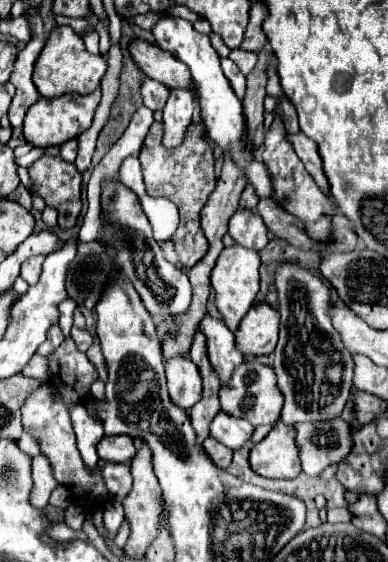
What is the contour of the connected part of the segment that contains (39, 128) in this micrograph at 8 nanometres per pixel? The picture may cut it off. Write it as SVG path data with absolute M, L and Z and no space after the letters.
M95 89L89 95L77 95L77 93L69 93L69 95L61 95L55 99L45 99L41 97L37 103L33 103L25 115L25 139L27 143L31 143L33 147L51 147L51 145L61 145L69 139L79 137L83 131L87 131L87 127L93 121L95 109L99 105L99 97L101 91Z

